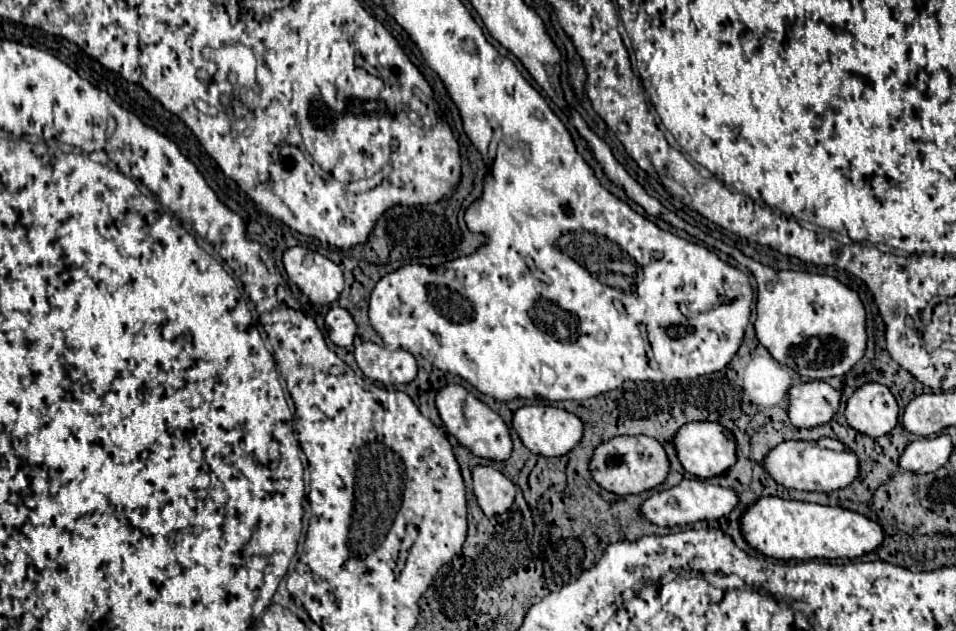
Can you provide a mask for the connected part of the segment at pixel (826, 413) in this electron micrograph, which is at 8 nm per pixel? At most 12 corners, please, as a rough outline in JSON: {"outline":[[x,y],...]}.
{"outline":[[822,380],[790,388],[790,422],[830,422],[842,394]]}

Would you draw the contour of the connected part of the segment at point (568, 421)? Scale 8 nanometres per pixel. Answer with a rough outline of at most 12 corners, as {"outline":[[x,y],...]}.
{"outline":[[522,406],[514,430],[540,456],[568,454],[584,434],[578,416]]}

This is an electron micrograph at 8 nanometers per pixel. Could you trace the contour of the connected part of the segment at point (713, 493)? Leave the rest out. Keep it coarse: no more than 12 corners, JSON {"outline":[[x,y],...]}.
{"outline":[[698,478],[656,492],[642,514],[660,526],[718,520],[738,506],[732,488]]}

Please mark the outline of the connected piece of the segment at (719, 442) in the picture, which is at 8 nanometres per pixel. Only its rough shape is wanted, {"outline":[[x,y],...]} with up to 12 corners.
{"outline":[[718,422],[674,438],[682,466],[714,478],[736,464],[736,438]]}

